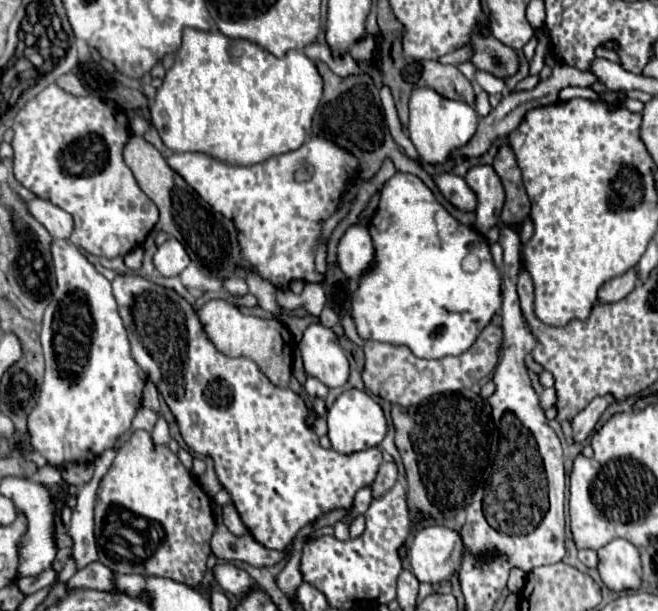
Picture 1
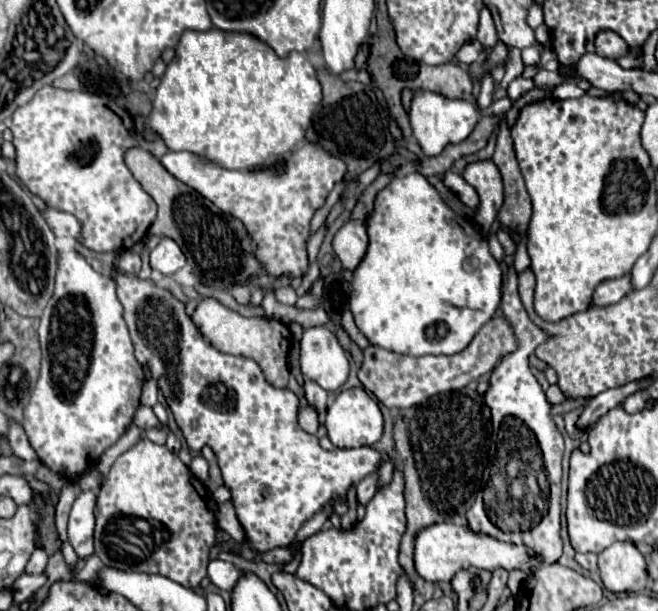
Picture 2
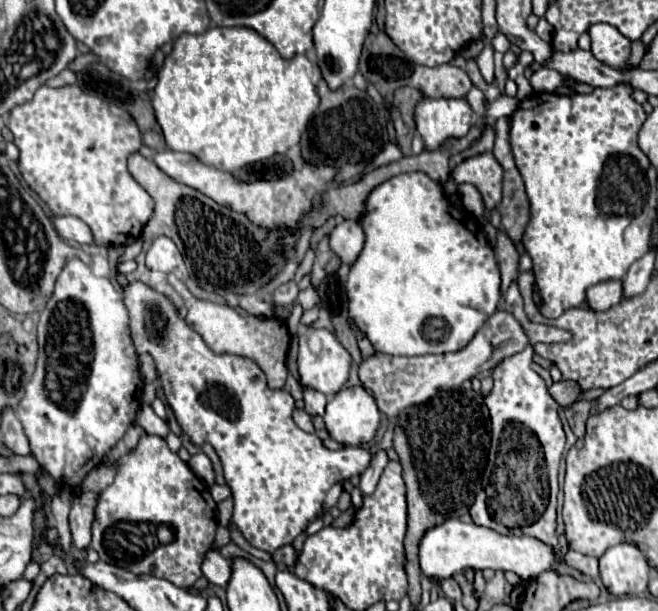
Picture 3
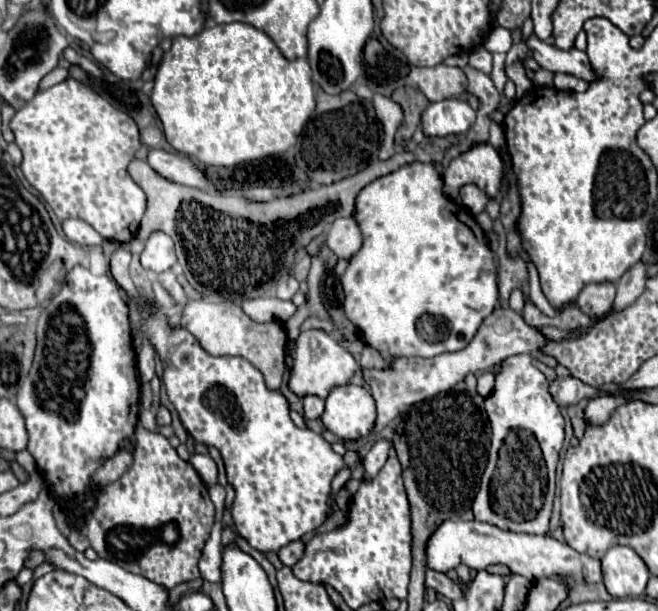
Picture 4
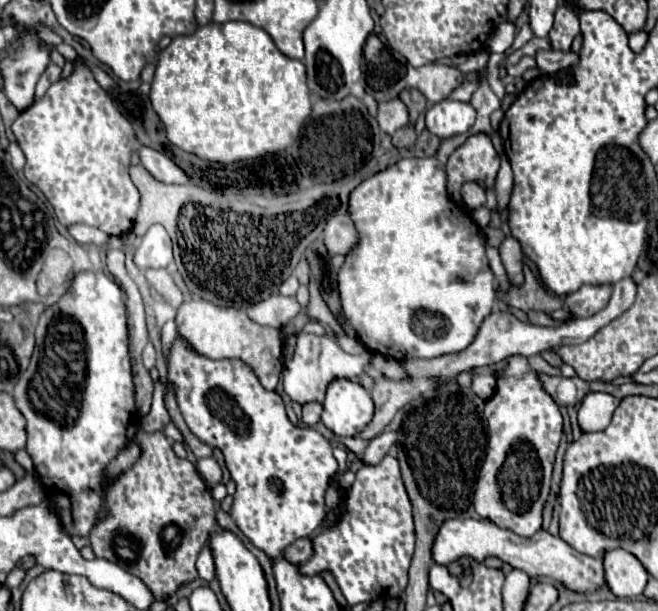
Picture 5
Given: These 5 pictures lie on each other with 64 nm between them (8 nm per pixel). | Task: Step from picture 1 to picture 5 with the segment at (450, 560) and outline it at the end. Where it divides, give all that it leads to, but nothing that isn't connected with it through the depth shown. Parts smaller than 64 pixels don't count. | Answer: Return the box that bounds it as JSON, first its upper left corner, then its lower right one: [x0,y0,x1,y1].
[432,520,604,594]

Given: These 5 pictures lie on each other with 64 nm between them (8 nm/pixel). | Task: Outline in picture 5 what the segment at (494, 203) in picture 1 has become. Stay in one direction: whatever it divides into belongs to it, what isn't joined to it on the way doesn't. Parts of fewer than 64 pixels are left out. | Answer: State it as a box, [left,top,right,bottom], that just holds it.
[446,132,500,202]

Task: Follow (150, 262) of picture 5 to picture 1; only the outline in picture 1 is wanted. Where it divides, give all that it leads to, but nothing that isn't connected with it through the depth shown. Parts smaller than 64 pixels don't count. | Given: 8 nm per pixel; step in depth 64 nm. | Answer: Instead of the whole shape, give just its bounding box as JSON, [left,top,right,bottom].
[154,238,190,276]

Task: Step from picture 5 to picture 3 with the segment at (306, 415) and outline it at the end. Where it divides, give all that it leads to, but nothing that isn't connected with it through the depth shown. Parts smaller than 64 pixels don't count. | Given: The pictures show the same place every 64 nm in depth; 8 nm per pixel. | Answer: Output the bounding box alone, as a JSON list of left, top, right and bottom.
[304,390,326,416]

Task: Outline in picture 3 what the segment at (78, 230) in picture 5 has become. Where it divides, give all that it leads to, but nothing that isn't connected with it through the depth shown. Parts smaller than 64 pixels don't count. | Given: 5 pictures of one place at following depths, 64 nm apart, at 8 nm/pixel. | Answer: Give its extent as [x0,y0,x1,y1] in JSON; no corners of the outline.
[54,216,94,244]

